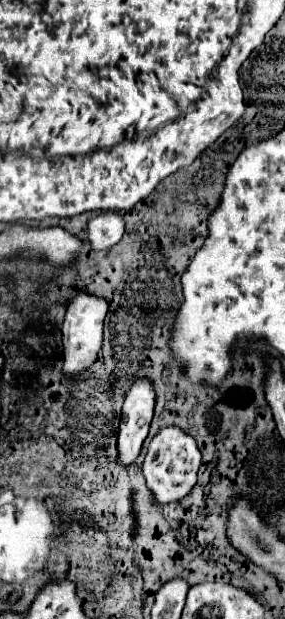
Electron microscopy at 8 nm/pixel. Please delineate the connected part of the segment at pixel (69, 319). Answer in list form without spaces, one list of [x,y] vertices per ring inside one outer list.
[[[81,291],[71,299],[63,323],[63,355],[65,355],[63,373],[65,375],[69,377],[77,375],[95,363],[103,341],[103,325],[105,325],[107,311],[109,311],[109,301],[105,301],[105,297],[97,297],[87,291]]]

